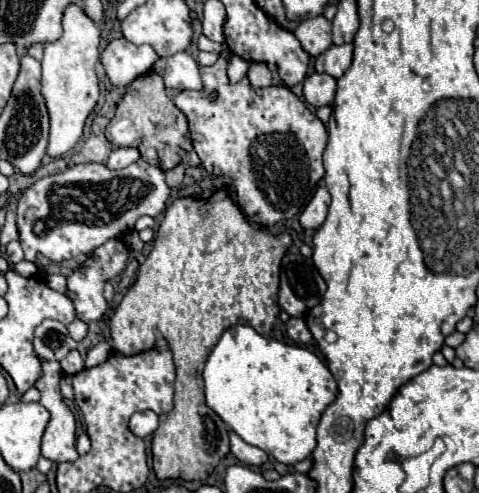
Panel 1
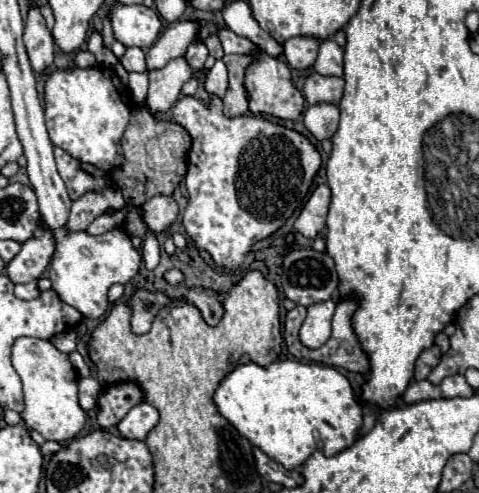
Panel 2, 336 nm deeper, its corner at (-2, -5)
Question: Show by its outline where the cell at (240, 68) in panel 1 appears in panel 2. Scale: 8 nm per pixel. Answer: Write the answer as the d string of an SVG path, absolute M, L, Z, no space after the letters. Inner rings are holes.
M216 61L214 67L208 71L206 75L206 81L204 81L204 87L210 95L218 95L222 97L226 93L226 87L228 87L228 69L224 65L224 61Z

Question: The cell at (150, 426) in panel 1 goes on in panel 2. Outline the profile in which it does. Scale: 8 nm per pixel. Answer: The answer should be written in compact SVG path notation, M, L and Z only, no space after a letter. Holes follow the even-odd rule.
M140 403L138 407L132 407L128 411L128 415L122 419L122 423L118 423L118 431L122 433L122 437L126 439L146 439L146 435L150 433L150 429L156 427L160 415L158 411L150 405L150 403Z

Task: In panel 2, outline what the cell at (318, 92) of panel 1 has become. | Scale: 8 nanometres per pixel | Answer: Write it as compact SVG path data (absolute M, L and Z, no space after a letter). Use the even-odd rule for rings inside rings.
M334 103L308 105L304 111L304 125L316 139L330 139L338 129L340 109Z

